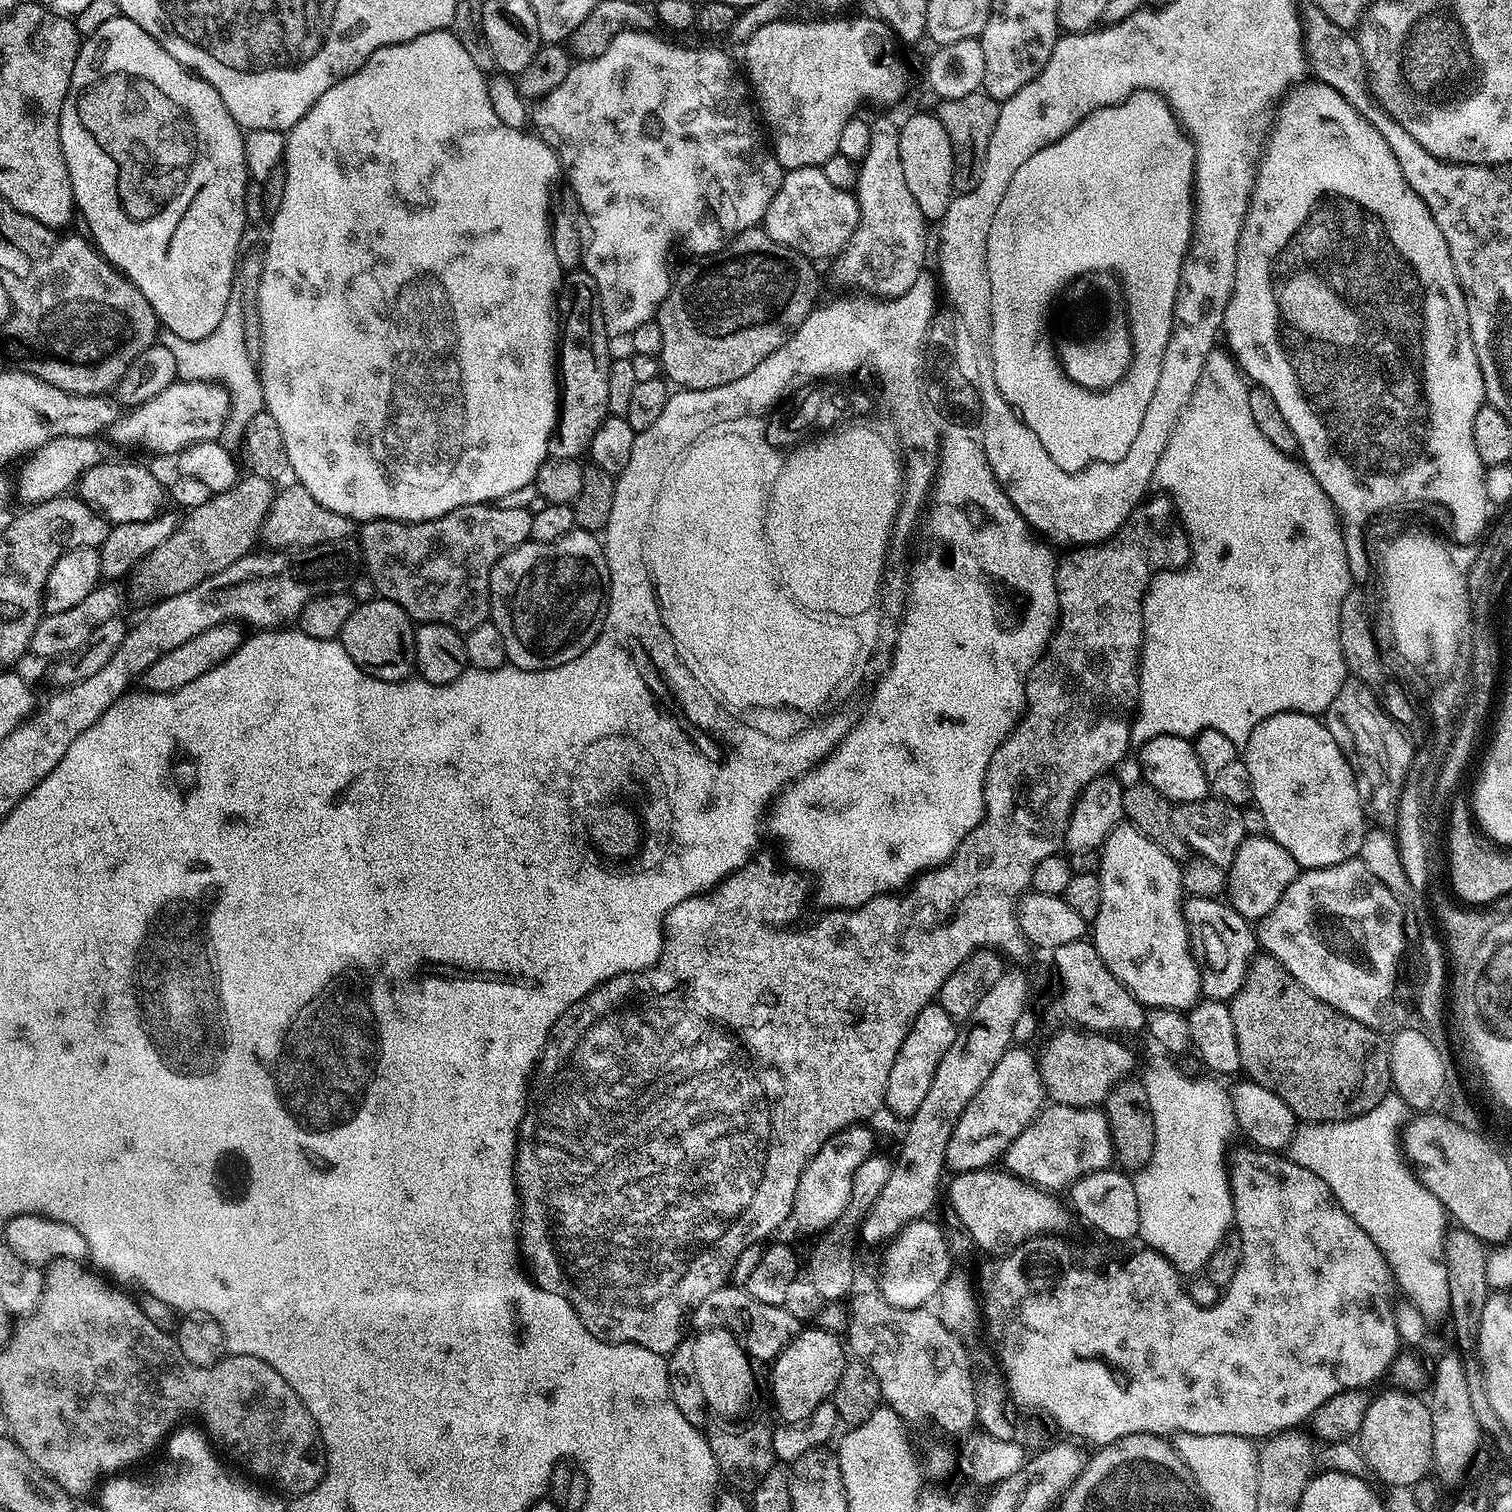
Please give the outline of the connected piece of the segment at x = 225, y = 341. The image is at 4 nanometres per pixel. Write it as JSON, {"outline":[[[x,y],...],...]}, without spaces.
{"outline":[[[240,272],[232,284],[230,299],[226,304],[226,314],[218,322],[213,333],[202,339],[184,339],[173,331],[163,329],[158,342],[174,355],[176,375],[182,380],[207,380],[224,385],[232,397],[232,411],[224,424],[223,435],[239,437],[246,426],[264,407],[264,388],[261,386],[259,369],[246,350],[245,326],[242,317],[242,295],[244,280]]]}

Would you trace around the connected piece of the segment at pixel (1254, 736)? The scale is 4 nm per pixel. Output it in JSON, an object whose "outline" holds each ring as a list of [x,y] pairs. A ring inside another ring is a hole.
{"outline":[[[1301,712],[1274,714],[1254,726],[1250,738],[1242,745],[1242,759],[1249,771],[1251,803],[1266,818],[1267,835],[1286,849],[1301,869],[1325,868],[1359,857],[1366,817],[1358,798],[1356,775],[1323,719]]]}

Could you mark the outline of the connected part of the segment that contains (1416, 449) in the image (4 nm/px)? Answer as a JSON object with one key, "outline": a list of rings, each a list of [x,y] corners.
{"outline":[[[1319,82],[1305,83],[1297,87],[1283,101],[1278,112],[1272,135],[1266,144],[1262,163],[1256,173],[1256,185],[1252,200],[1248,203],[1248,215],[1268,216],[1268,224],[1249,223],[1240,235],[1240,267],[1232,291],[1232,303],[1224,315],[1223,339],[1232,340],[1230,352],[1238,358],[1240,371],[1253,385],[1265,388],[1282,410],[1286,426],[1294,430],[1298,438],[1299,455],[1309,472],[1322,486],[1322,490],[1336,505],[1336,514],[1342,518],[1344,541],[1348,547],[1357,545],[1360,524],[1376,512],[1376,508],[1396,508],[1406,505],[1411,498],[1443,498],[1452,508],[1451,528],[1457,536],[1471,538],[1478,526],[1489,527],[1490,505],[1484,481],[1485,467],[1474,450],[1474,414],[1485,403],[1482,370],[1478,366],[1478,354],[1470,334],[1470,322],[1464,295],[1450,262],[1450,250],[1438,222],[1426,210],[1426,202],[1410,190],[1398,166],[1398,158],[1386,146],[1386,138],[1330,86]]]}

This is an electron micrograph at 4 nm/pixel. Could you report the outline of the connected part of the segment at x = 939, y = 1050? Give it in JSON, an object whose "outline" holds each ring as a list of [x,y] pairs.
{"outline":[[[930,1002],[921,1009],[918,1018],[912,1020],[910,1034],[906,1034],[906,1042],[902,1042],[902,1050],[898,1050],[898,1058],[890,1069],[890,1078],[886,1078],[884,1103],[887,1111],[892,1111],[896,1116],[904,1116],[903,1118],[910,1118],[915,1114],[918,1106],[922,1106],[922,1098],[926,1098],[926,1094],[930,1091],[930,1084],[934,1082],[934,1074],[938,1071],[938,1062],[942,1062],[942,1054],[950,1050],[950,1042],[954,1042],[957,1031],[957,1021],[953,1020],[950,1014],[946,1014],[946,1010],[938,1002]]]}

